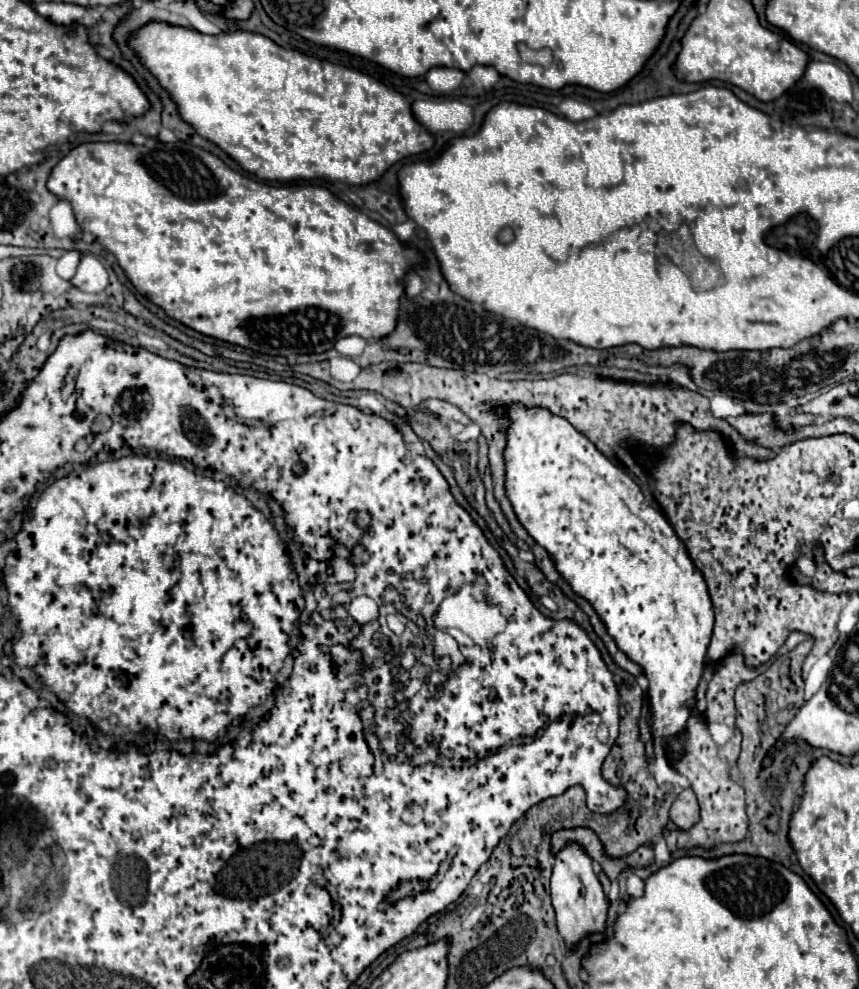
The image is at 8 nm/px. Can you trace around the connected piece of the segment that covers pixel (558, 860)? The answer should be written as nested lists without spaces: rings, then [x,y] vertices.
[[[568,842],[556,856],[550,878],[550,896],[558,920],[558,930],[568,948],[574,948],[588,932],[602,932],[606,924],[608,900],[602,892],[602,884],[592,868],[592,858],[576,842]]]

